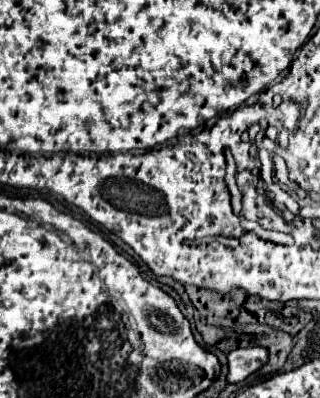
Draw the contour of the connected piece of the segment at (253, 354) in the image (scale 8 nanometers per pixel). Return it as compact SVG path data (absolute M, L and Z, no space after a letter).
M263 346L237 348L227 354L229 358L229 382L243 382L247 376L257 372L263 364L269 362L269 350Z

